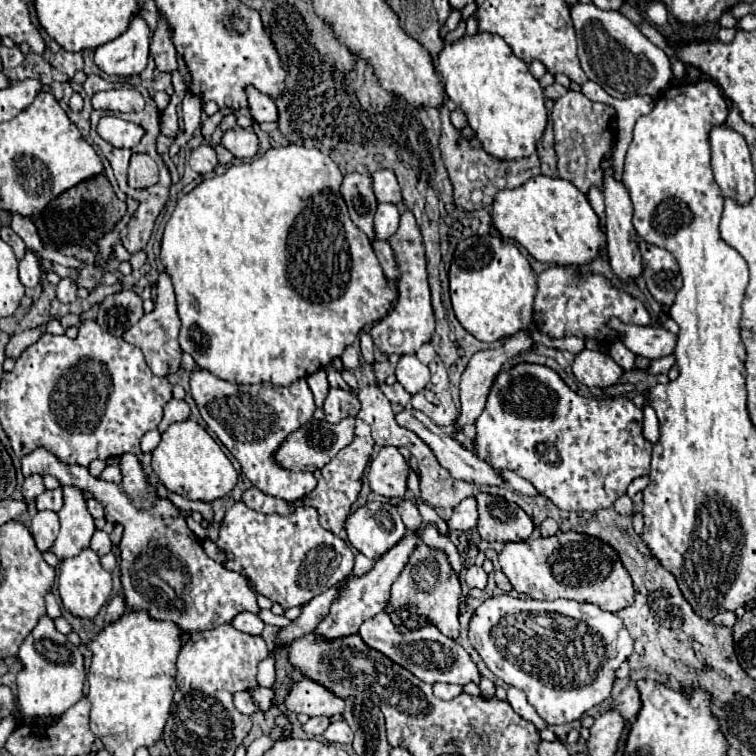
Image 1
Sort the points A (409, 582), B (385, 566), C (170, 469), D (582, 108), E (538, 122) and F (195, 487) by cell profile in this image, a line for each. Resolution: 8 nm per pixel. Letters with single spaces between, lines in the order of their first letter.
A
B
C F
D
E

